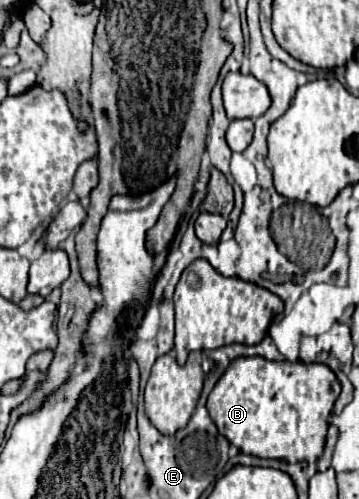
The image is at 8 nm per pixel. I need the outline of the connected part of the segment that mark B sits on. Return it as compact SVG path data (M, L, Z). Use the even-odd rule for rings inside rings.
M237 357L229 363L217 385L207 399L207 411L215 421L219 433L223 433L231 445L239 451L265 459L283 459L289 463L309 461L315 463L325 445L327 419L333 411L333 403L341 393L341 383L335 373L323 363L303 361L269 361L263 357Z

